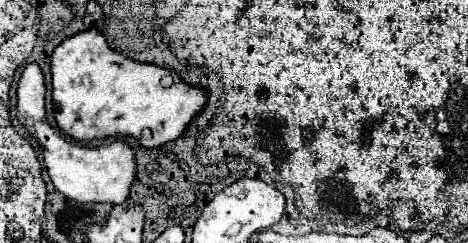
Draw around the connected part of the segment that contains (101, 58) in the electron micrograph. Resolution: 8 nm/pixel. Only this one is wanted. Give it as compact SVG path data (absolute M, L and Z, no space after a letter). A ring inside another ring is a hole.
M96 29L82 31L82 33L78 33L78 35L74 35L74 37L62 41L62 43L54 49L54 53L52 53L52 85L54 85L54 93L52 93L54 103L60 105L60 113L56 113L58 127L60 127L66 135L70 135L72 139L76 139L76 141L94 141L94 139L106 139L106 137L112 137L112 135L130 135L130 137L138 139L138 141L142 143L142 147L158 147L158 145L162 145L162 143L168 143L168 141L178 139L178 137L186 131L186 127L202 113L202 109L204 109L206 103L208 103L208 93L206 93L204 87L184 83L184 81L178 77L178 73L176 73L174 69L162 69L162 67L158 67L158 65L132 61L132 59L128 59L128 57L116 53L114 49L108 47L106 37L104 37L100 31L96 31ZM162 77L172 77L172 83L164 87L164 85L162 85Z

